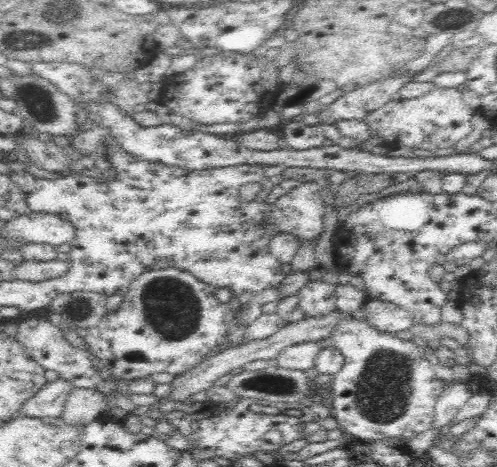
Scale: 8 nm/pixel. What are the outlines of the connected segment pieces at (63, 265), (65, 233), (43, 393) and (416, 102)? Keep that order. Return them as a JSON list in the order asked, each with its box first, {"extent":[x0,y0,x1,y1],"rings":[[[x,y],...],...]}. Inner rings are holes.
[{"extent":[14,257,72,282],"rings":[[[59,257],[48,262],[28,262],[14,263],[14,279],[18,281],[44,282],[44,280],[54,280],[64,276],[72,265],[67,257]]]},{"extent":[4,212,76,247],"rings":[[[30,212],[6,221],[4,239],[31,244],[50,244],[58,247],[70,244],[76,229],[68,220],[46,212]]]},{"extent":[16,378,72,418],"rings":[[[62,378],[47,382],[30,400],[22,404],[20,414],[16,418],[25,416],[32,418],[60,417],[72,389],[72,383]]]},{"extent":[363,86,474,151],"rings":[[[435,86],[418,98],[394,98],[366,114],[363,121],[370,127],[370,134],[382,136],[385,142],[396,142],[398,147],[435,151],[437,148],[454,147],[462,140],[471,131],[473,114],[474,111],[462,99],[462,89]]]}]

